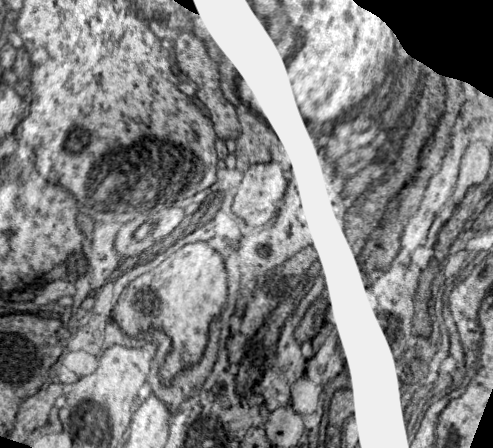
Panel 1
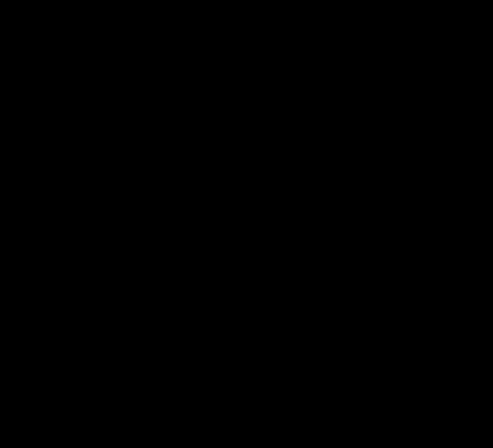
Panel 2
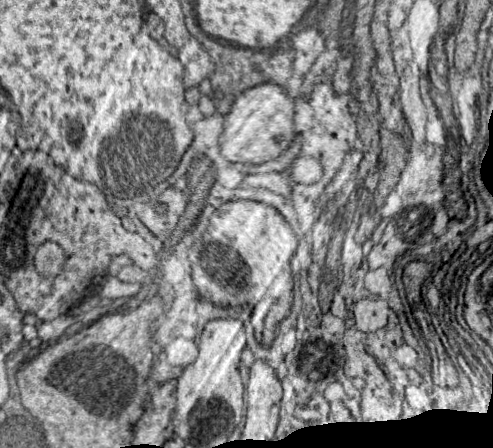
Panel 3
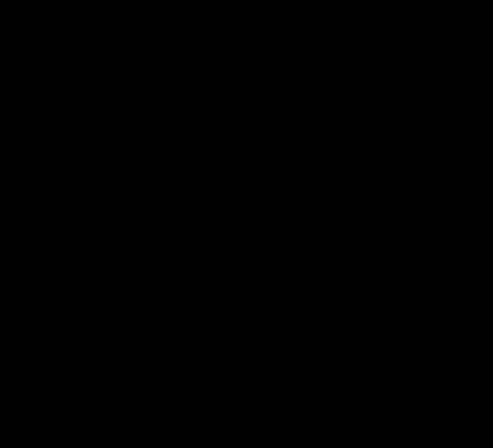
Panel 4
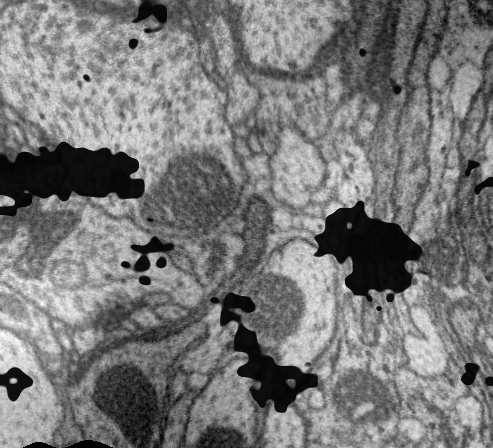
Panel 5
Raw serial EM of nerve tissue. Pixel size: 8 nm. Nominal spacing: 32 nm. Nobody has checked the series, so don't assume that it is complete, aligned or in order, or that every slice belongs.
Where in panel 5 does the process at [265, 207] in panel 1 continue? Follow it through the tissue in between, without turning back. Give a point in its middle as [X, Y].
[299, 169]

